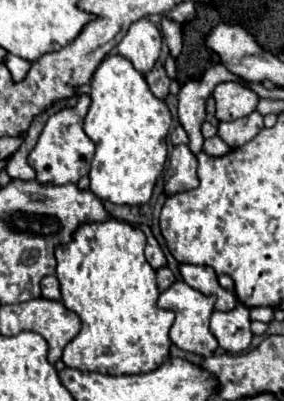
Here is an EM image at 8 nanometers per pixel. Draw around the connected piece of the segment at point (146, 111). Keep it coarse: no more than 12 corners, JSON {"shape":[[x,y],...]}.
{"shape":[[122,56],[92,76],[90,190],[146,204],[168,106]]}

